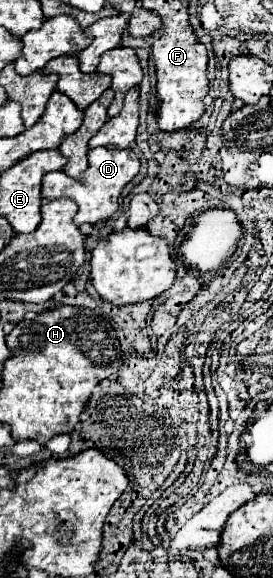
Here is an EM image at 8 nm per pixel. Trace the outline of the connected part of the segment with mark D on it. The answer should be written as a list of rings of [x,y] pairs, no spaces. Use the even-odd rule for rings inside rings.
[[[96,147],[88,153],[88,169],[84,171],[82,179],[72,179],[62,171],[52,171],[44,175],[42,181],[42,197],[44,199],[58,199],[58,197],[70,197],[78,203],[76,213],[76,225],[82,223],[98,223],[110,219],[118,211],[118,197],[126,183],[134,179],[134,175],[140,169],[140,161],[132,149],[108,149],[108,147]]]

